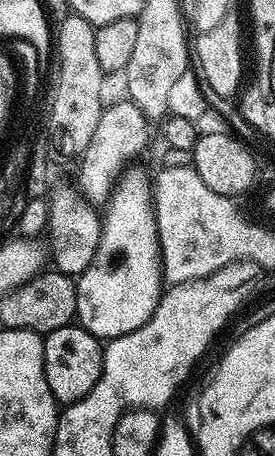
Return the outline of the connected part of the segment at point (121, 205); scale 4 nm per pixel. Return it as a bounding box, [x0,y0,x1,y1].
[75,176,161,340]

